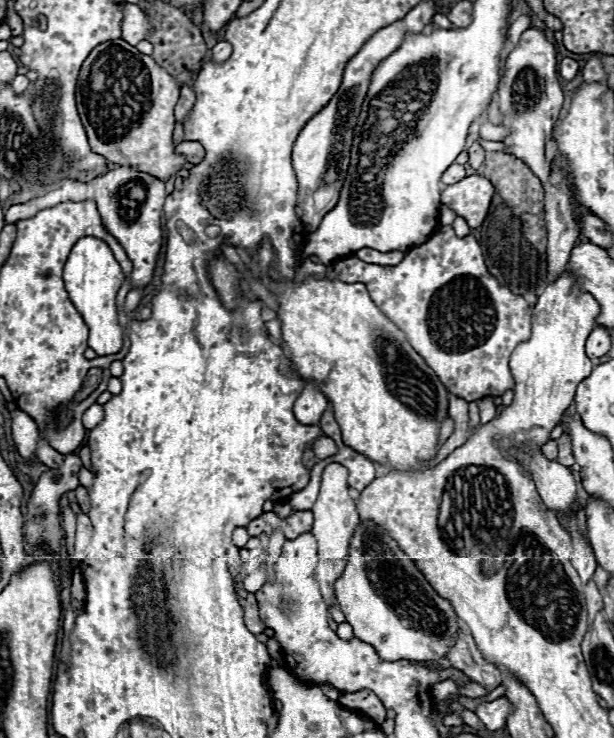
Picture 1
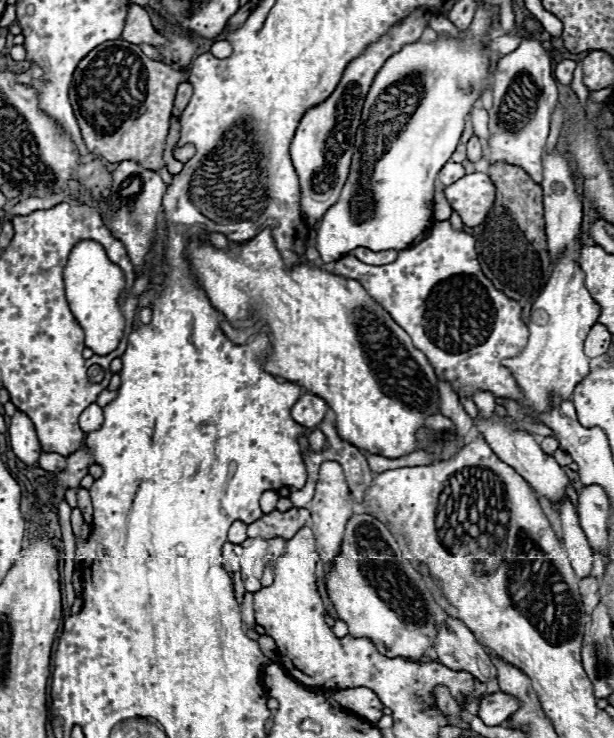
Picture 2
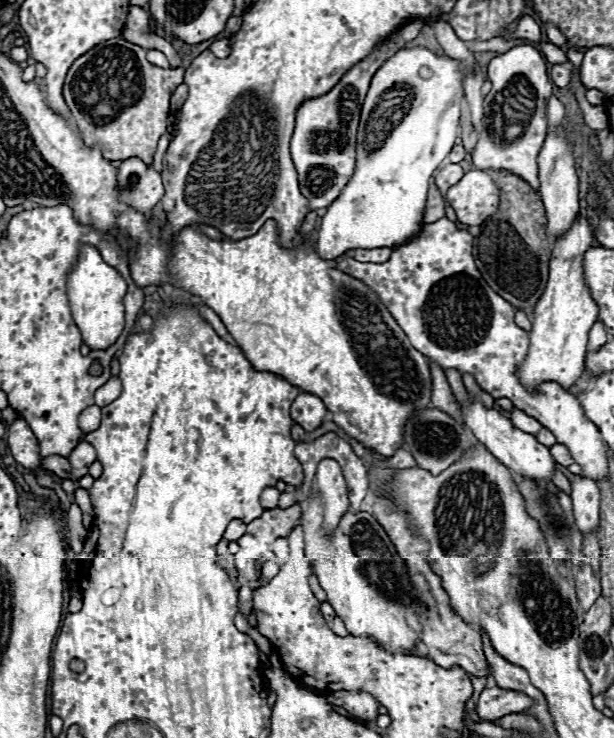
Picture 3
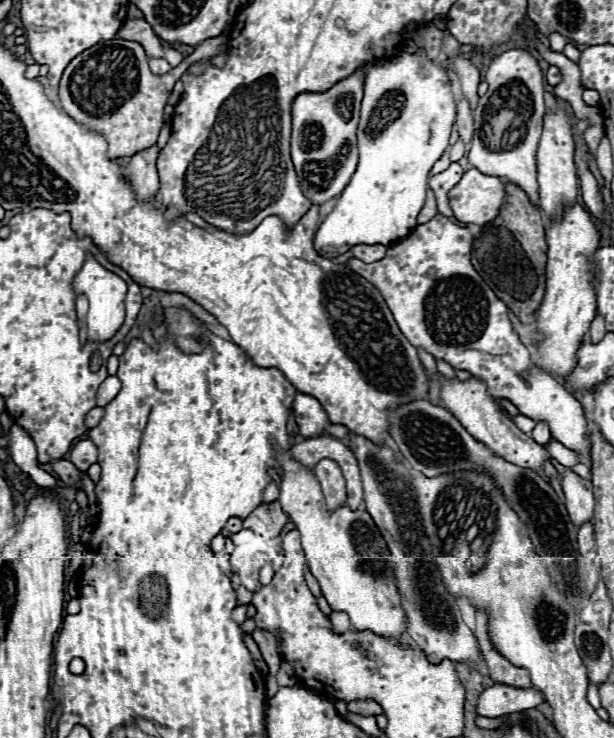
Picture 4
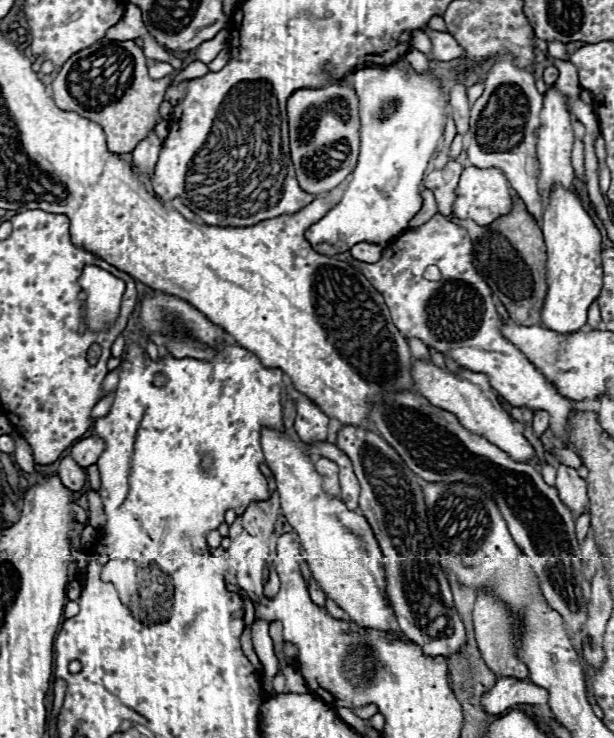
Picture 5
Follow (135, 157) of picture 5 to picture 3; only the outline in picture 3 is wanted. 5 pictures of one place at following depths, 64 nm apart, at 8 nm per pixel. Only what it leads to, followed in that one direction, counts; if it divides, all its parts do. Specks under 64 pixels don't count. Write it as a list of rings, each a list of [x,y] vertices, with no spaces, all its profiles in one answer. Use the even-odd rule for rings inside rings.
[[[128,158],[122,162],[118,168],[118,186],[122,186],[120,198],[146,216],[150,216],[152,208],[164,194],[160,174],[140,158]]]

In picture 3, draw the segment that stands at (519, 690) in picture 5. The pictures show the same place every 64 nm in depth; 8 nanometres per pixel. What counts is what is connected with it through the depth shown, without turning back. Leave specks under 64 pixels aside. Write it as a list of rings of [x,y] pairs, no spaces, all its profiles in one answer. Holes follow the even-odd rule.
[[[486,688],[480,694],[476,712],[484,720],[498,720],[506,714],[524,712],[534,704],[532,698],[526,698],[526,694],[518,694],[516,690],[502,690],[502,688]]]

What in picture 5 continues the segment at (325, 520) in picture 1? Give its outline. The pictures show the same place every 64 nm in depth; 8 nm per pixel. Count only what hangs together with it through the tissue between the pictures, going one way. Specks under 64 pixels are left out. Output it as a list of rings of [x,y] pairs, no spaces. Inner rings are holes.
[[[320,458],[316,462],[316,472],[322,476],[324,480],[324,490],[330,496],[338,496],[340,494],[340,484],[338,484],[338,466],[328,460],[328,458]]]

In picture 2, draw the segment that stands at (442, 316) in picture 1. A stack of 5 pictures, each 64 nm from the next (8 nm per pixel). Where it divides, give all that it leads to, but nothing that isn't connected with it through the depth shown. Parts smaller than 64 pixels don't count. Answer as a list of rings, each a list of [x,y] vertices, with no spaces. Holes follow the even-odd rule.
[[[448,220],[432,222],[426,232],[426,238],[418,244],[400,250],[394,262],[384,266],[370,266],[354,256],[344,256],[334,262],[332,272],[344,278],[358,280],[368,290],[368,294],[390,312],[396,324],[400,324],[410,334],[414,346],[426,354],[436,374],[448,380],[454,390],[460,388],[462,394],[472,396],[472,392],[478,388],[492,392],[496,398],[512,398],[520,402],[522,392],[510,368],[502,366],[500,360],[518,356],[528,344],[528,328],[520,320],[522,306],[504,296],[500,290],[496,290],[492,282],[482,274],[474,244],[476,240],[468,232],[454,230]]]

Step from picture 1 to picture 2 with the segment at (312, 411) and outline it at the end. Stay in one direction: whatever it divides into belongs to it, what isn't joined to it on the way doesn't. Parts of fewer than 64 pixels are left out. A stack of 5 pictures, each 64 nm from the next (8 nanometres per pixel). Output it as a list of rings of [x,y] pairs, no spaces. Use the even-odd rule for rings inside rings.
[[[302,394],[292,406],[292,418],[304,428],[316,428],[326,416],[326,402],[316,394]]]

